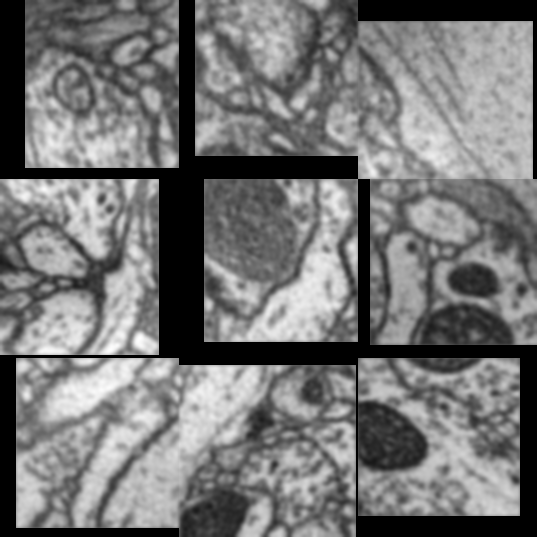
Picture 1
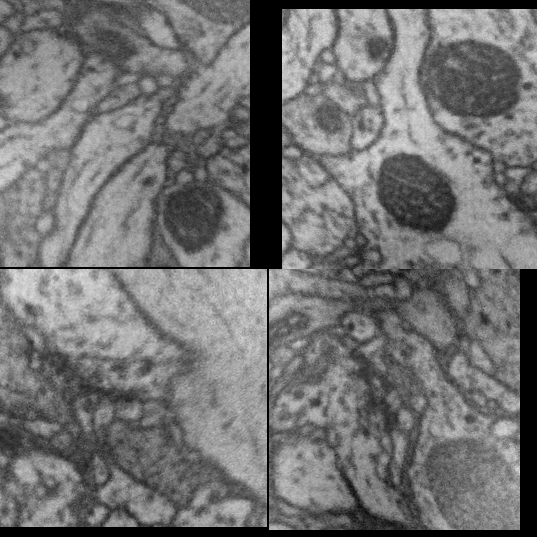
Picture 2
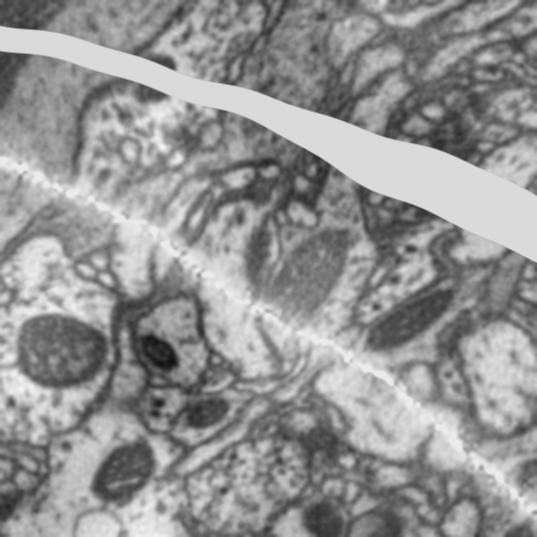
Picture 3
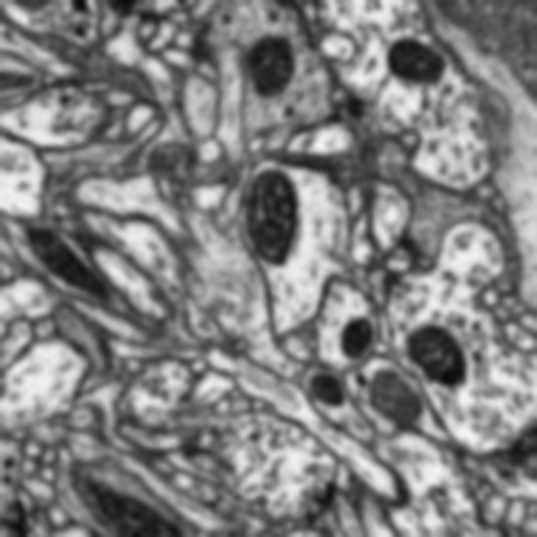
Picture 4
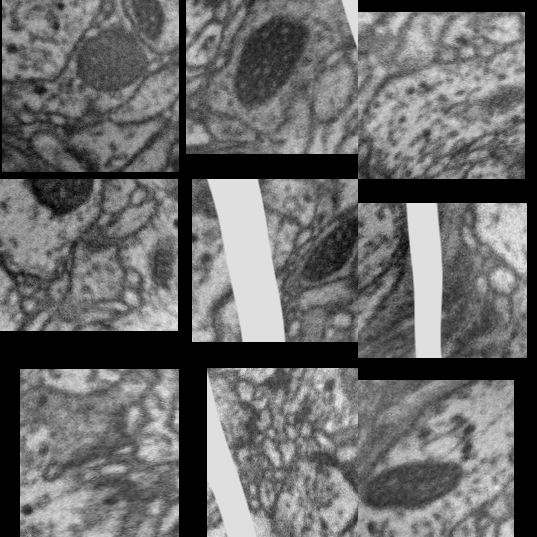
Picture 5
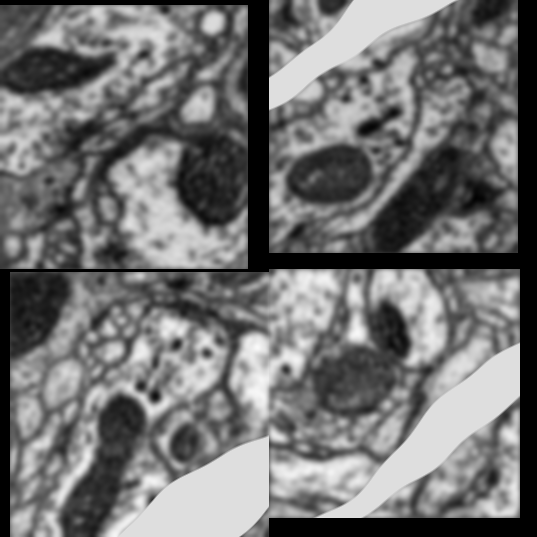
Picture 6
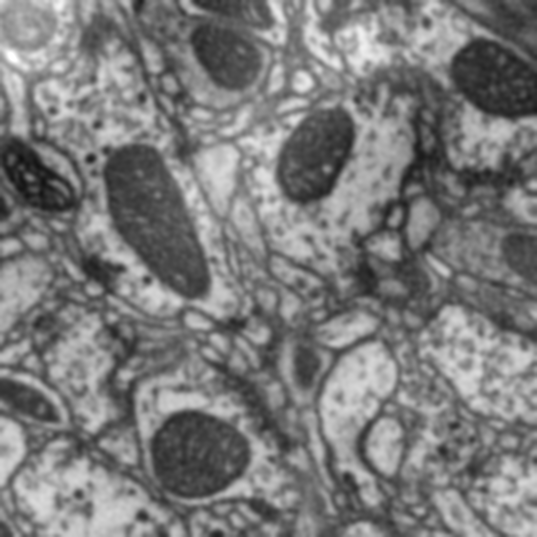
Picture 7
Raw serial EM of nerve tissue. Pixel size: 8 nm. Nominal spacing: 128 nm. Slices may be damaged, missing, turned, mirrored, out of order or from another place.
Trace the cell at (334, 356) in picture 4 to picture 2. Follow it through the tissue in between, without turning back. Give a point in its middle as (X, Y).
(366, 40)

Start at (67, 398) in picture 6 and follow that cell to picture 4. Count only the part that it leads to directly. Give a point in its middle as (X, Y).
(201, 103)

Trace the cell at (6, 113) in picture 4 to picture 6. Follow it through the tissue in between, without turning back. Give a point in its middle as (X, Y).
(111, 487)

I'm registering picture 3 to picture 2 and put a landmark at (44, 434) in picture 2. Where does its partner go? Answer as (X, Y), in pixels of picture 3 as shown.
(228, 186)

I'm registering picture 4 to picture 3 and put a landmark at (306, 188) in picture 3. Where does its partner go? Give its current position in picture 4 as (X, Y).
(222, 166)

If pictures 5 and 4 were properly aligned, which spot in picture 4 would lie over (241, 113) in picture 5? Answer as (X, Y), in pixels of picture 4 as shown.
(282, 116)

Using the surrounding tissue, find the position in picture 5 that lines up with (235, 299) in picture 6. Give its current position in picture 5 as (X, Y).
(357, 443)

